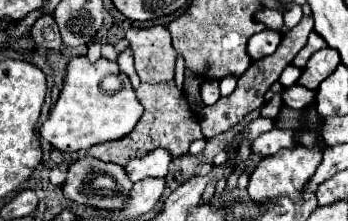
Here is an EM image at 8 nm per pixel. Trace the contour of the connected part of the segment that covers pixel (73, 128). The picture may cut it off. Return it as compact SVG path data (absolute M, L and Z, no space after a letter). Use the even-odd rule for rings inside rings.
M73 57L67 65L59 99L51 107L45 123L39 127L39 135L63 153L77 153L125 137L133 131L141 115L143 107L135 97L129 77L121 73L115 61L101 57L91 63L87 57Z

